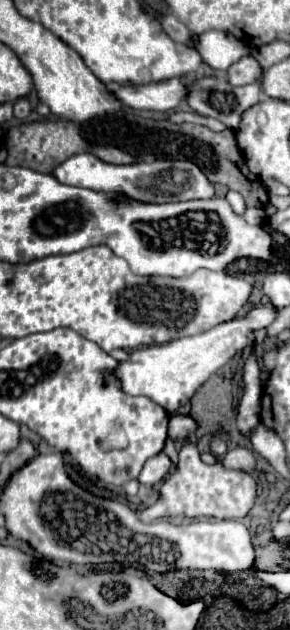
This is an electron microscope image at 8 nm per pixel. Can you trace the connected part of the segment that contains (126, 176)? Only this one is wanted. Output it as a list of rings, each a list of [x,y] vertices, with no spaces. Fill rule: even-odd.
[[[75,154],[57,166],[53,176],[65,184],[95,188],[95,190],[103,190],[103,192],[121,188],[123,192],[127,192],[127,196],[131,196],[135,200],[147,200],[147,202],[159,202],[159,204],[215,196],[215,186],[207,180],[207,176],[199,170],[199,166],[189,160],[173,160],[171,166],[169,166],[169,160],[117,166],[117,164],[101,162],[99,158],[95,158],[91,154]]]

